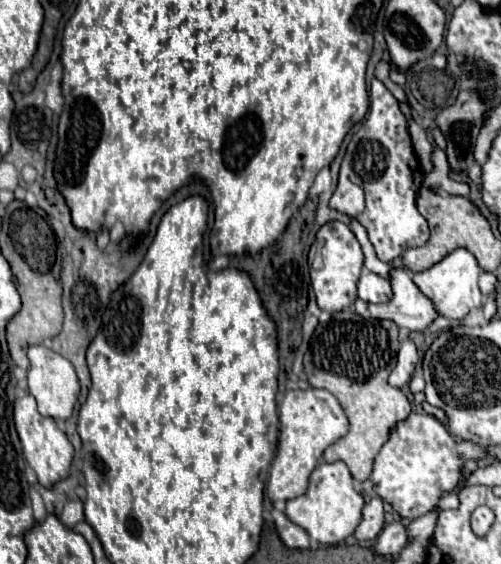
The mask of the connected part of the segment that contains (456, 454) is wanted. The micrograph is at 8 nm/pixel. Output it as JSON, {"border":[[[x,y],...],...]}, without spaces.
{"border":[[[411,412],[405,420],[395,424],[389,440],[375,458],[371,472],[373,490],[377,496],[387,500],[401,518],[413,520],[427,514],[445,492],[453,492],[459,486],[465,460],[481,460],[485,456],[485,448],[475,442],[455,438],[435,416],[431,416],[431,428],[425,430],[425,414]]]}

